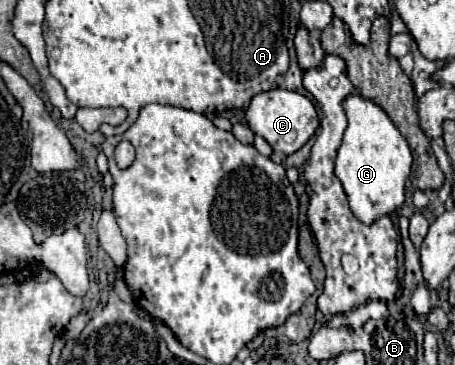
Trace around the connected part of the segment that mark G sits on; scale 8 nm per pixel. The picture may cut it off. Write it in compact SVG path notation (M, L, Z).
M352 94L344 100L344 110L348 116L348 128L338 150L338 180L344 186L352 214L360 222L372 224L374 220L402 208L412 152L394 122L378 104L360 94Z

